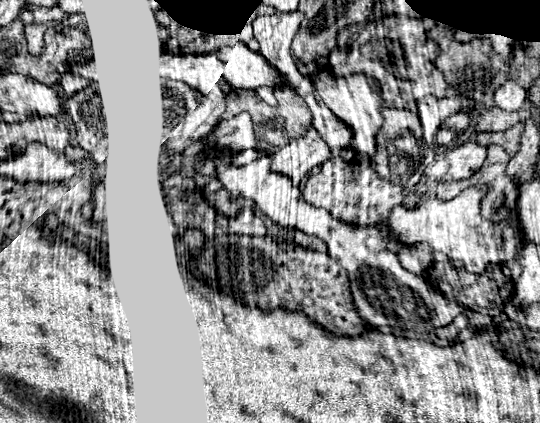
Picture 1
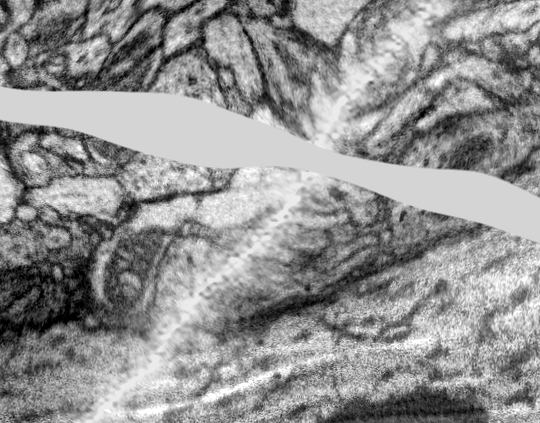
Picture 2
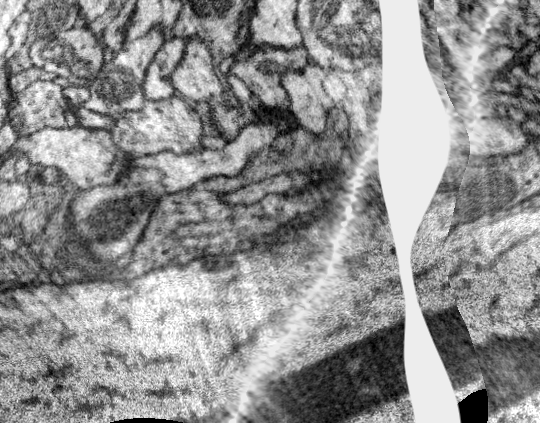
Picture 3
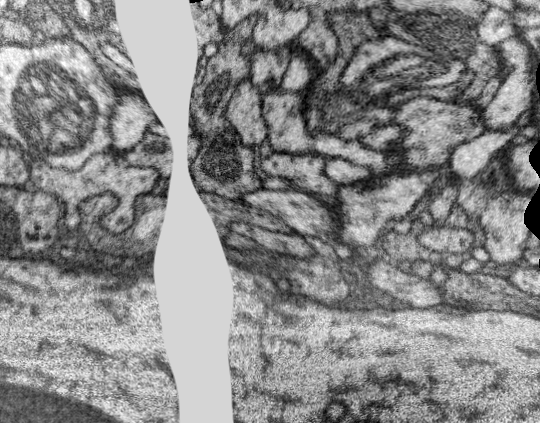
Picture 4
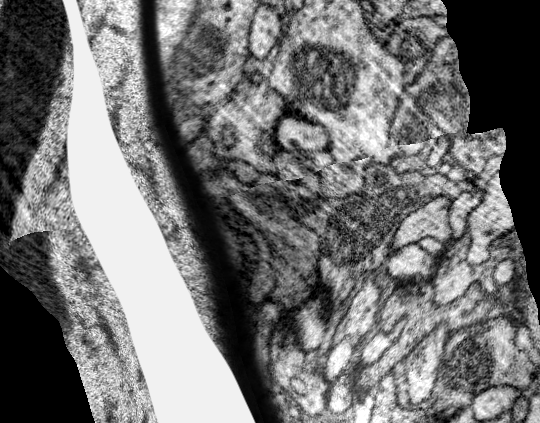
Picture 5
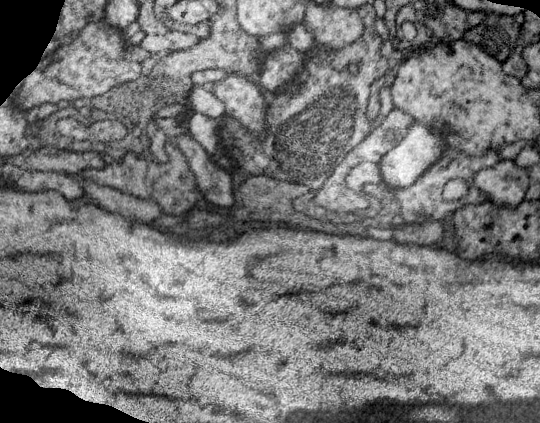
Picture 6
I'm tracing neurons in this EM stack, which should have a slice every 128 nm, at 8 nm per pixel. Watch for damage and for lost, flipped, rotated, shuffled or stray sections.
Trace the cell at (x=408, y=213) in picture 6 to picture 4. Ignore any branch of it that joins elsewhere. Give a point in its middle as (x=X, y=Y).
(x=106, y=174)

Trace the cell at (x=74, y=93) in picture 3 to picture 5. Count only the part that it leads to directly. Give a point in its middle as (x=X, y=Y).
(x=372, y=352)

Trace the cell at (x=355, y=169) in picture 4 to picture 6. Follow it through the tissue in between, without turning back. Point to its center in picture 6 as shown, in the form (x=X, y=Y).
(x=203, y=101)

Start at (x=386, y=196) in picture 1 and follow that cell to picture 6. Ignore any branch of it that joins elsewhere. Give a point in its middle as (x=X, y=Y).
(x=243, y=104)

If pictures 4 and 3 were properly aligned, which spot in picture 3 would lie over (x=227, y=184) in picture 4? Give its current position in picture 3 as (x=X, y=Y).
(x=239, y=132)

